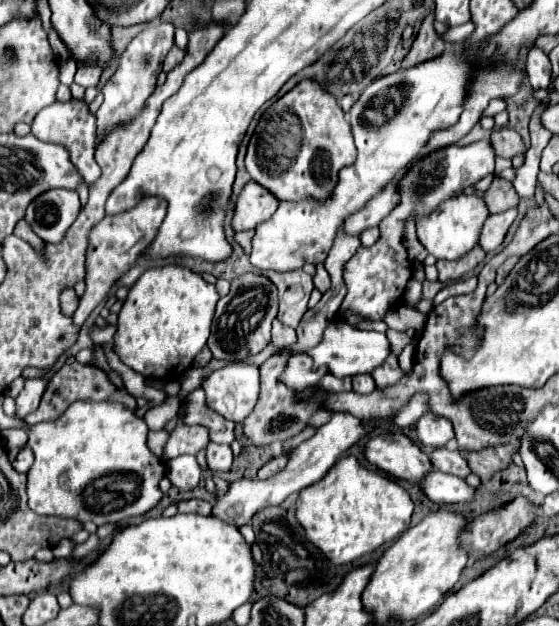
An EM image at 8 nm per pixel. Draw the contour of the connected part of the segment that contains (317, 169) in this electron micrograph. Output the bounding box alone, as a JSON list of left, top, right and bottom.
[246,78,356,200]

